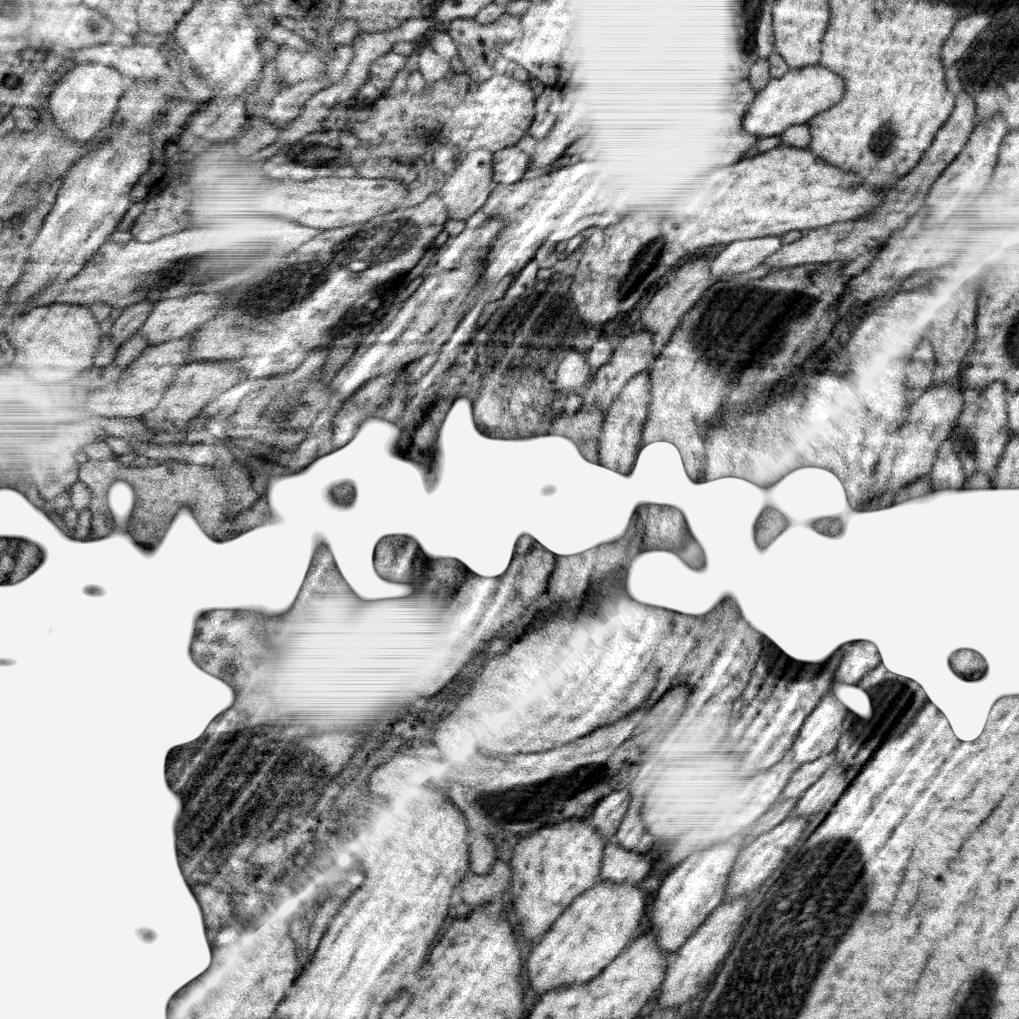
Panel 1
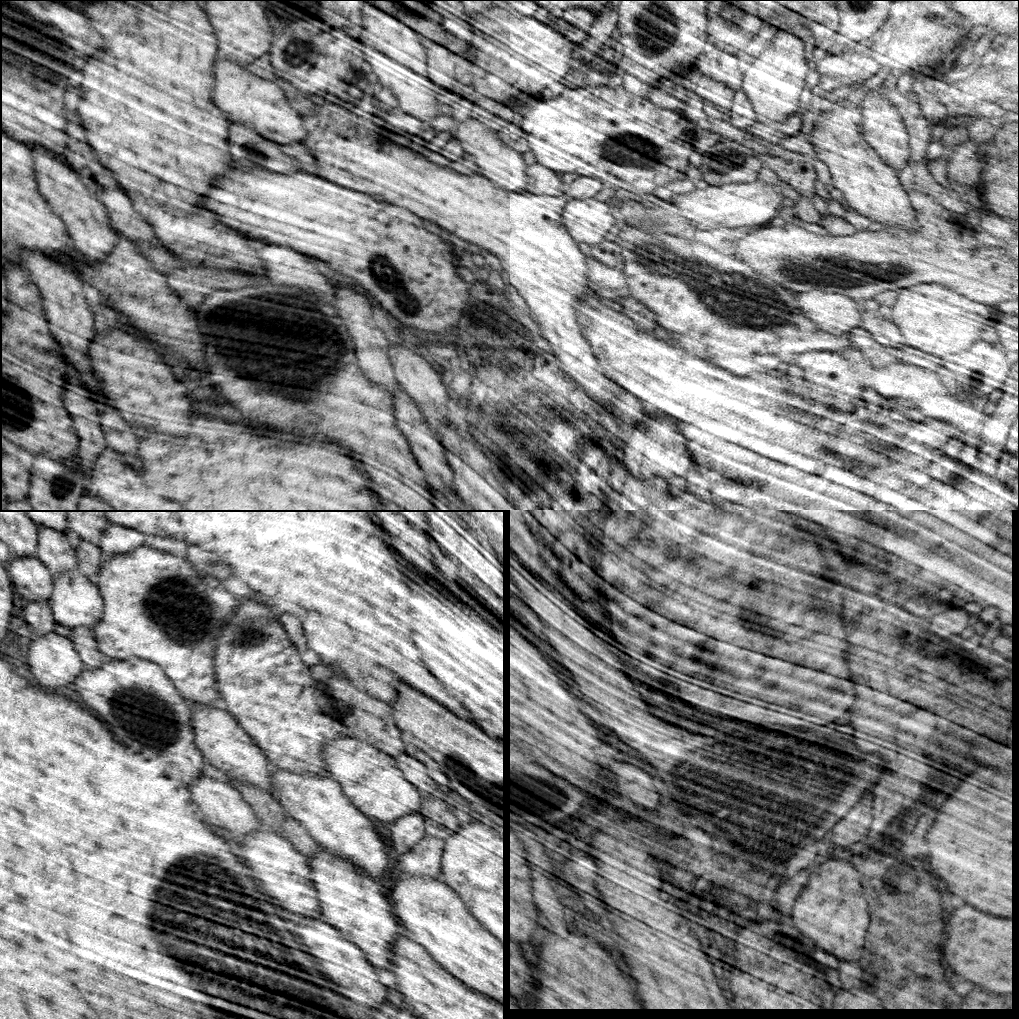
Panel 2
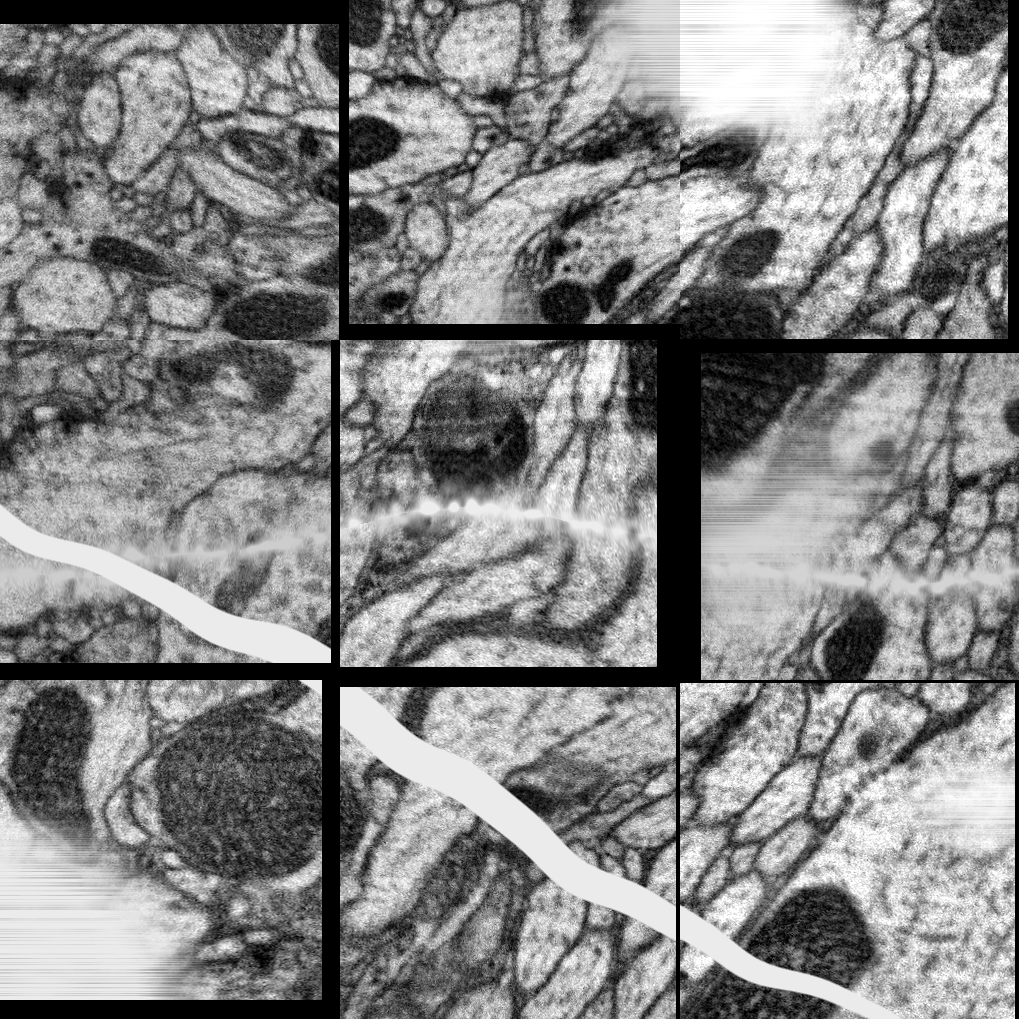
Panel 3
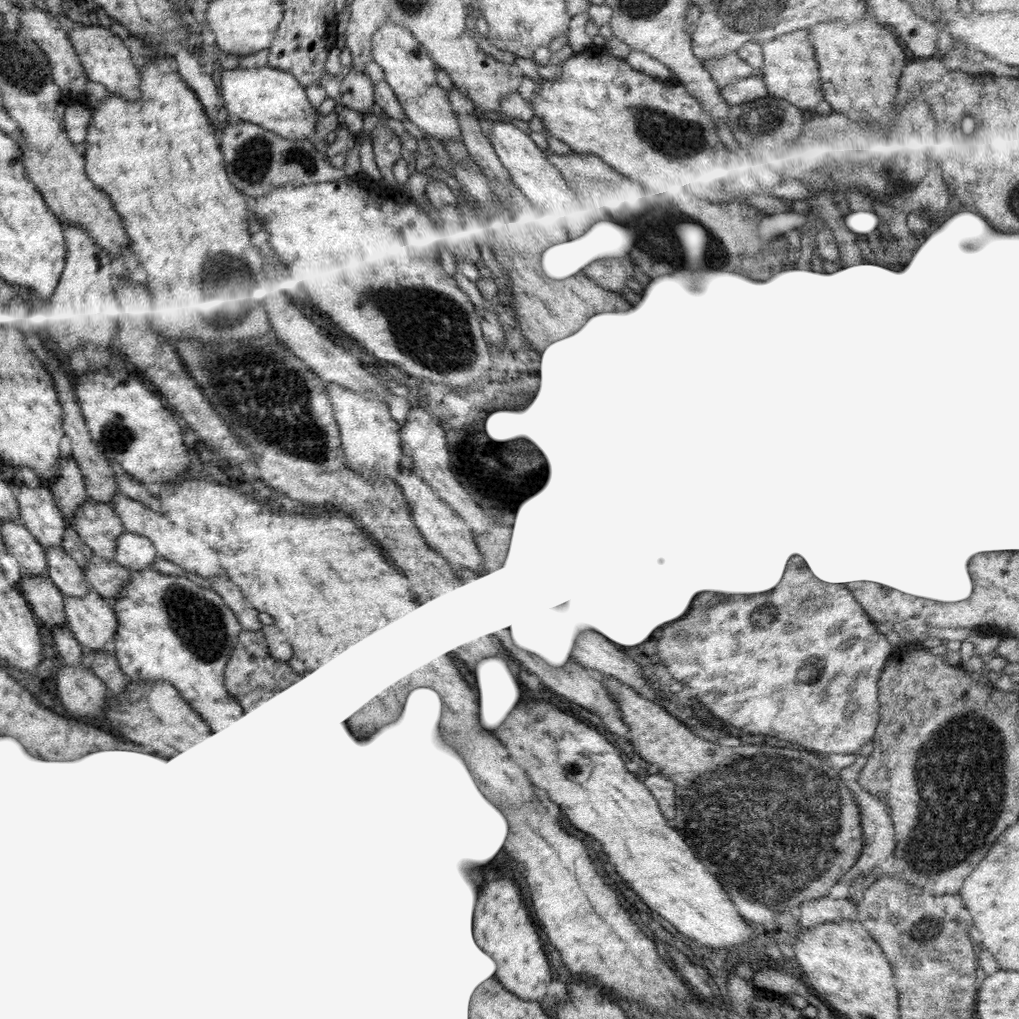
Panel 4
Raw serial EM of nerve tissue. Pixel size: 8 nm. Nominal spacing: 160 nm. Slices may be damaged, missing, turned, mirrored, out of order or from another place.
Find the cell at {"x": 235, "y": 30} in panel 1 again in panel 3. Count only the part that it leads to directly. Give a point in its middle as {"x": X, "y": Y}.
{"x": 216, "y": 78}

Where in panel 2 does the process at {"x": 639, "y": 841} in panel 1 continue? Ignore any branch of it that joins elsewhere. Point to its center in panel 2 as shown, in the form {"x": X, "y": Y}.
{"x": 406, "y": 830}

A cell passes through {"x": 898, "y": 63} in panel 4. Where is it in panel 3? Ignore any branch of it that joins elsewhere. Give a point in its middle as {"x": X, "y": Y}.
{"x": 157, "y": 92}

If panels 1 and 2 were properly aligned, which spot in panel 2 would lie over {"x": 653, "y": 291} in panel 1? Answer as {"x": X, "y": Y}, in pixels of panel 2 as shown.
{"x": 367, "y": 290}

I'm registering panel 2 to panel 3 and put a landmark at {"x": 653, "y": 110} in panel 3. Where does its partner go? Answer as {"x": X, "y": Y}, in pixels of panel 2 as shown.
{"x": 368, "y": 129}

